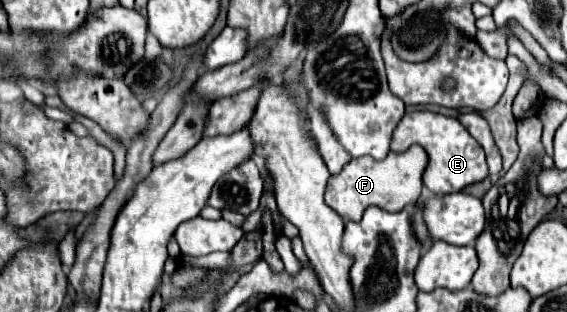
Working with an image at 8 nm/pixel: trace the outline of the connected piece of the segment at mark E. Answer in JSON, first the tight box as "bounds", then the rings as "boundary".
{"bounds":[390,110,488,194],"boundary":[[[426,110],[404,114],[404,118],[398,122],[392,134],[390,148],[394,152],[402,152],[408,150],[412,144],[420,144],[428,152],[430,164],[426,168],[424,186],[434,194],[460,192],[466,186],[482,182],[488,176],[488,164],[482,146],[470,136],[470,132],[456,118],[448,118],[444,114],[434,114]]]}

